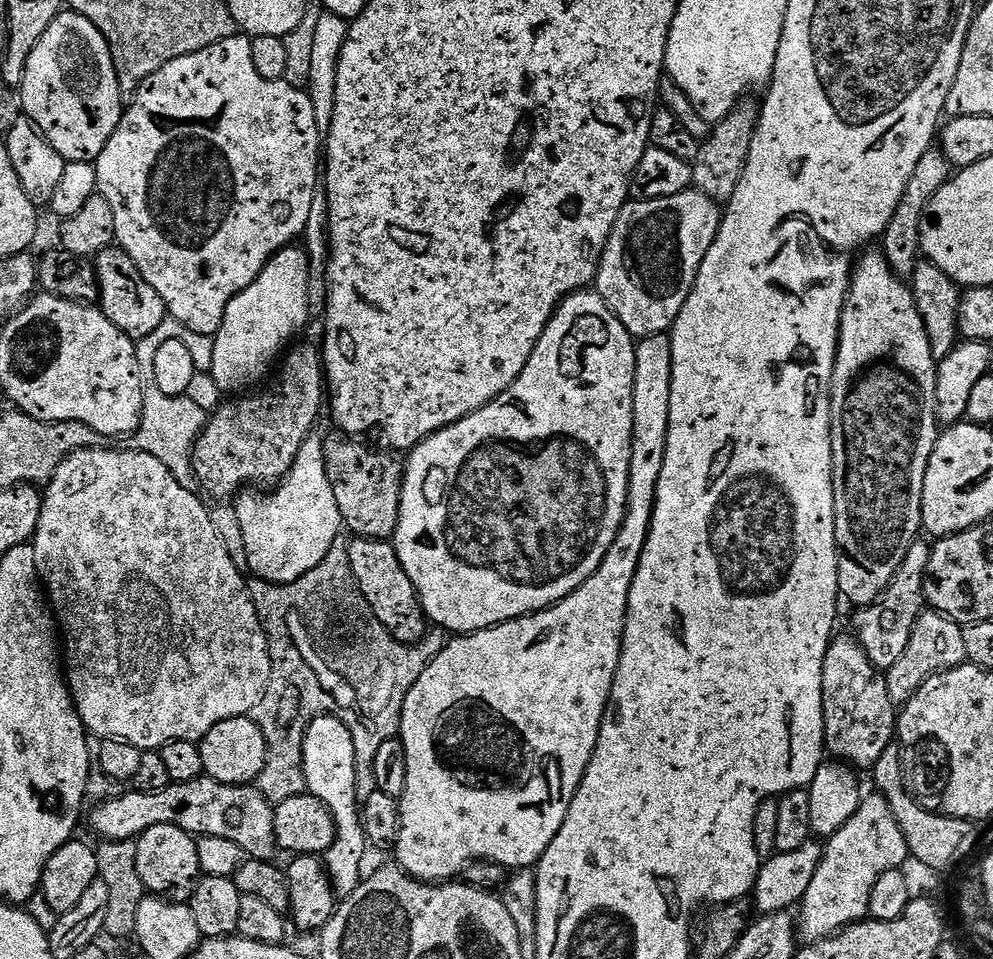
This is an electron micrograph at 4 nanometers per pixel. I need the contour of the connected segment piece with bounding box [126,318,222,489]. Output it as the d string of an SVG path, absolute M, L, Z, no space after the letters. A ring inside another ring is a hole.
M166 318L162 326L158 326L158 330L146 334L146 338L135 341L135 346L136 356L140 360L140 372L144 375L144 417L138 430L127 437L127 447L131 451L158 458L158 462L162 462L166 470L170 470L170 474L174 474L174 478L182 482L182 486L195 489L197 482L192 465L192 451L196 445L196 439L208 425L208 412L216 411L222 402L220 387L211 375L214 366L214 339L211 336L194 334L190 326L182 326L182 322ZM171 340L177 340L187 346L199 369L185 395L182 396L161 396L157 394L154 382L154 354L158 354L158 349Z

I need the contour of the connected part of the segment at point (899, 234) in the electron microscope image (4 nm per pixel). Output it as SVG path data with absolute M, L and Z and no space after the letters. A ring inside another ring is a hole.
M930 150L922 154L918 166L914 166L914 174L910 174L910 182L906 182L906 194L902 194L902 202L898 202L898 210L894 210L894 218L890 218L890 226L886 226L882 237L884 257L896 276L910 278L914 274L914 266L922 258L920 251L922 214L930 198L934 198L934 194L942 190L942 186L948 181L949 176L953 175L953 172L952 165L939 150Z

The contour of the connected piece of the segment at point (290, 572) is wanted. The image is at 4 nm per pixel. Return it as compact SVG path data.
M313 432L308 435L298 452L294 466L281 484L268 495L264 490L250 488L241 491L234 500L233 512L241 527L243 548L246 550L247 571L255 579L270 584L290 584L308 574L329 553L330 547L341 537L343 522L334 496L333 485L330 484L325 464L323 435Z

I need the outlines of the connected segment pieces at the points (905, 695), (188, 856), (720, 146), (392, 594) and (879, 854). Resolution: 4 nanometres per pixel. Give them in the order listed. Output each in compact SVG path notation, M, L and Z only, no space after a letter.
M931 610L921 612L914 626L914 634L910 634L910 646L906 646L902 658L898 658L894 666L886 669L892 701L898 706L904 705L931 676L965 663L968 660L968 651L963 632L963 627L949 616Z
M150 826L135 839L138 850L138 878L142 878L145 893L160 896L164 900L175 900L178 904L191 901L196 883L201 878L198 866L197 837L191 836L178 826Z
M745 99L736 105L735 110L711 129L707 140L703 141L698 156L691 163L692 183L701 192L717 202L727 202L738 190L742 170L746 170L746 158L750 154L750 142L756 133L756 124L760 121L760 108L752 101Z
M356 538L349 543L348 553L350 570L354 570L358 590L362 590L362 598L370 602L374 618L378 618L378 622L382 622L382 626L386 626L388 633L398 642L419 644L429 631L430 624L420 604L418 590L414 590L414 582L410 582L410 574L406 574L398 558L395 543Z
M879 794L871 795L865 795L853 816L836 833L827 837L822 862L810 881L804 899L798 905L798 936L801 941L824 940L827 936L835 936L837 932L852 924L859 924L868 916L870 893L874 890L874 882L878 882L882 874L895 868L903 869L904 863L909 863L910 857L906 838L902 834L902 826L898 826L886 798Z

